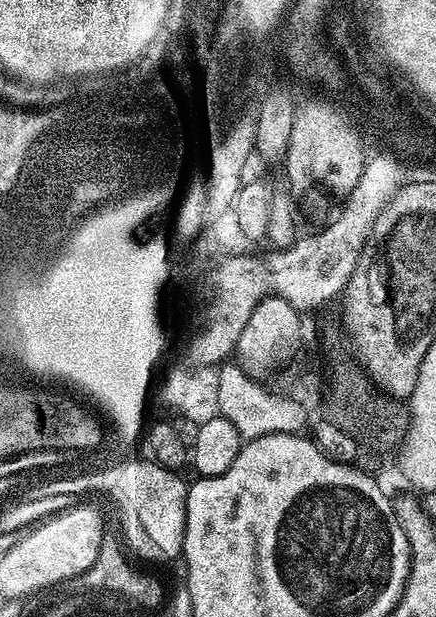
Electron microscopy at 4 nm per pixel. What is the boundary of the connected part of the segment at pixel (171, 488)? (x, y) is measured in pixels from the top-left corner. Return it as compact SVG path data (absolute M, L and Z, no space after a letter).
M131 460L124 462L124 469L116 475L116 486L120 501L134 509L153 541L168 554L179 559L184 553L184 533L186 532L186 500L188 499L187 481L180 479L175 470L167 470L153 462Z

